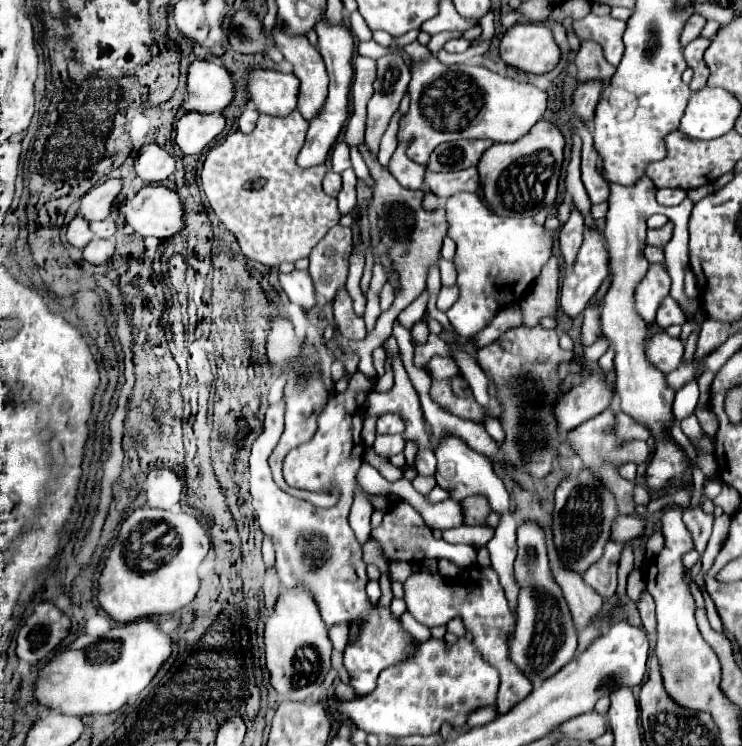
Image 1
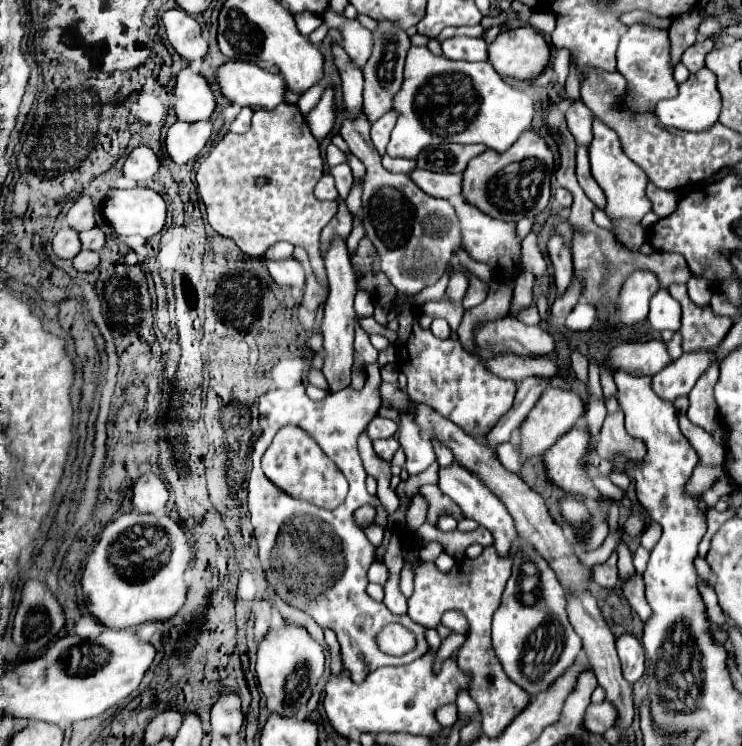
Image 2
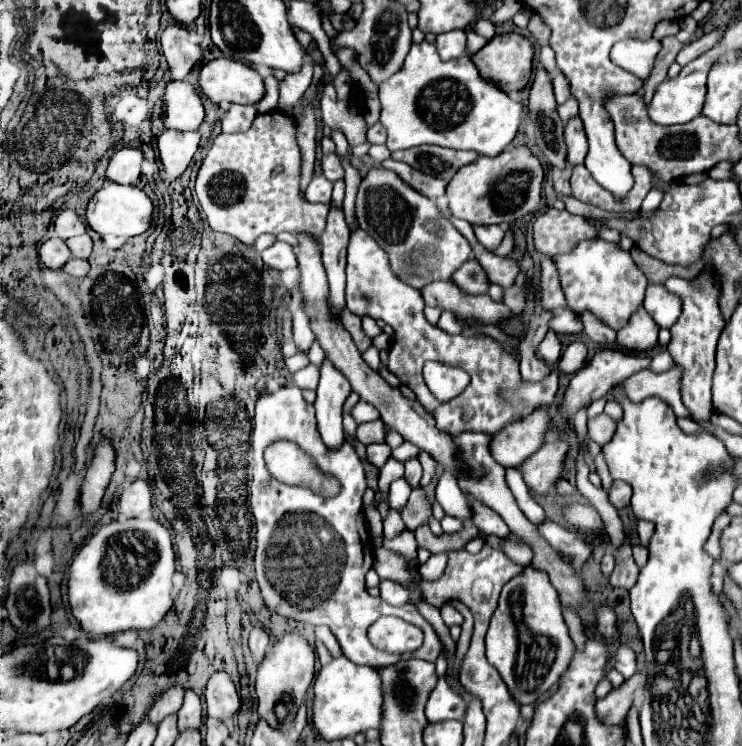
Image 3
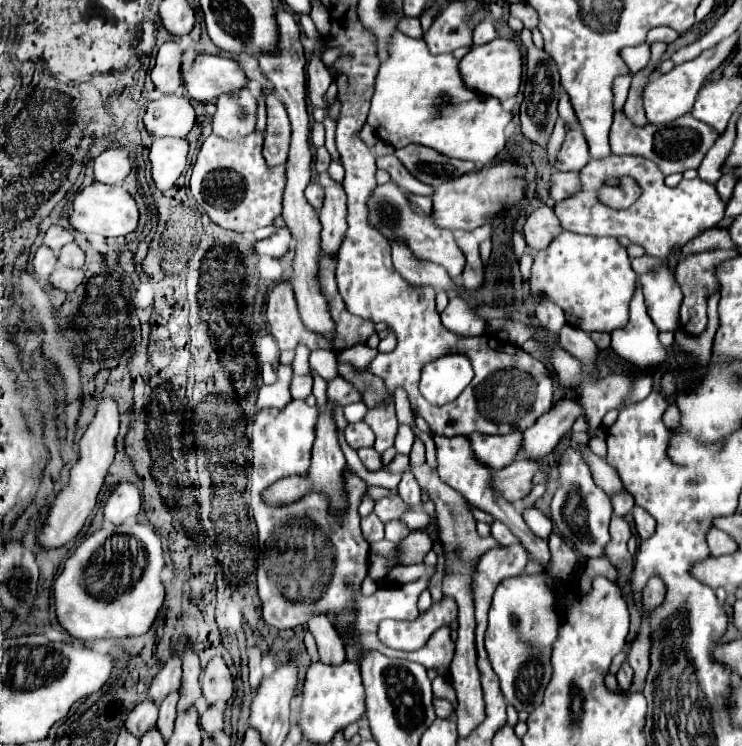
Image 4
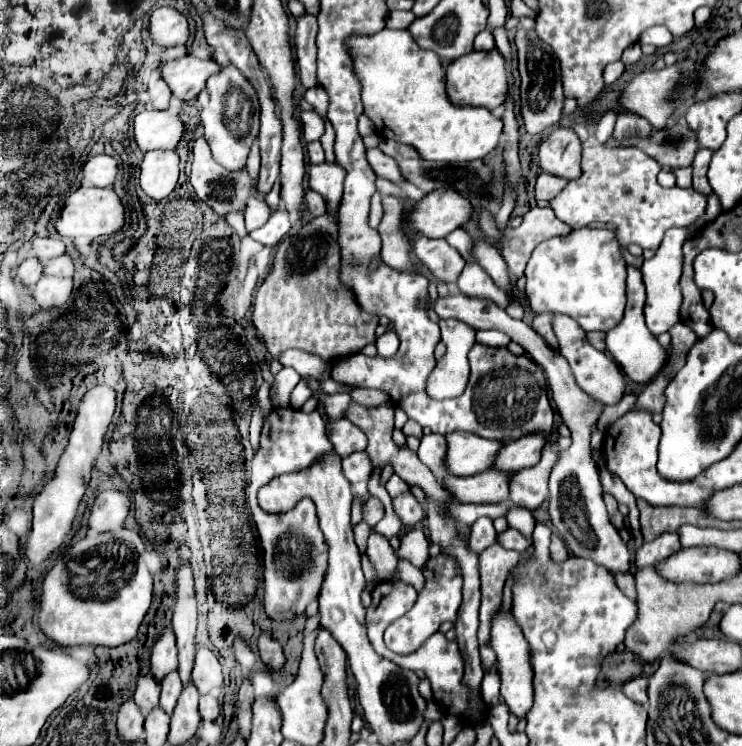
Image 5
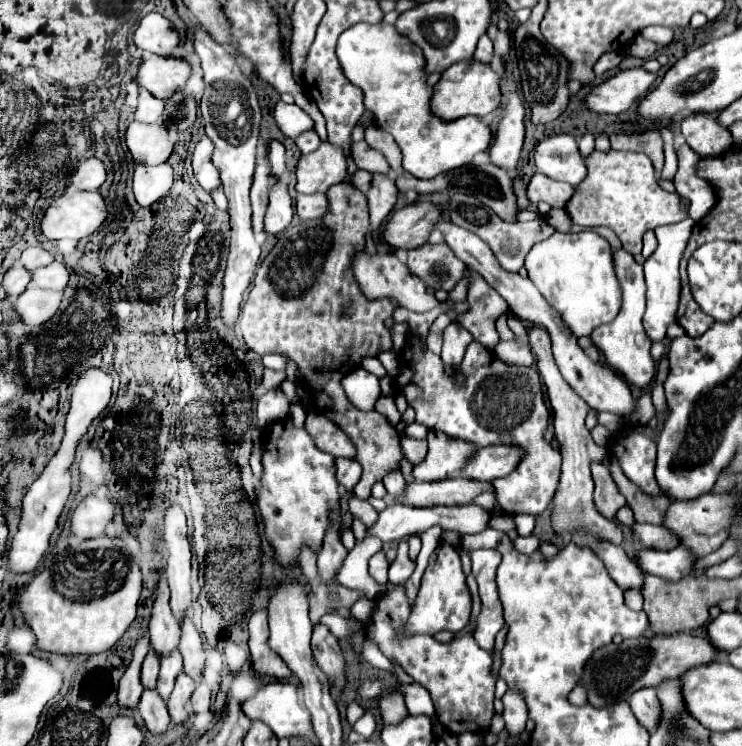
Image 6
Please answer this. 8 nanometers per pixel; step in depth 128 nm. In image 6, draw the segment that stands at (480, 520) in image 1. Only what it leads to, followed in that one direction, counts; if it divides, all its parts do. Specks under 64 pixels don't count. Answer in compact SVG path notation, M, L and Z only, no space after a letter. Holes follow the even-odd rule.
M356 496L350 498L350 512L356 518L360 518L366 526L372 526L376 522L376 516L378 516L378 512L368 504L368 500L360 500Z

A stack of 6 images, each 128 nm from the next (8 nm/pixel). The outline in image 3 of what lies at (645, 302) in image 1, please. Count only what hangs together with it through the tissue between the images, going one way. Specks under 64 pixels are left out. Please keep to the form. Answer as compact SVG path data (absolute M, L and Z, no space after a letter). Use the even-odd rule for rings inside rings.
M592 238L580 242L572 252L554 258L566 294L566 302L574 312L582 314L584 310L590 310L610 328L620 330L624 328L624 324L628 324L632 312L642 306L648 278L634 264L630 252L620 250L616 244L606 242L602 238Z

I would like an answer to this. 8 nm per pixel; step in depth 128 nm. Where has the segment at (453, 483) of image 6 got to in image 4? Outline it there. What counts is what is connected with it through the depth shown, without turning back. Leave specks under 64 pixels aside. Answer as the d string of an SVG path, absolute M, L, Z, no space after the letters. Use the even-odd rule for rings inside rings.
M518 458L516 462L508 464L502 470L496 470L492 476L492 484L496 492L500 492L506 500L518 502L526 498L532 490L532 476L542 470L542 462Z

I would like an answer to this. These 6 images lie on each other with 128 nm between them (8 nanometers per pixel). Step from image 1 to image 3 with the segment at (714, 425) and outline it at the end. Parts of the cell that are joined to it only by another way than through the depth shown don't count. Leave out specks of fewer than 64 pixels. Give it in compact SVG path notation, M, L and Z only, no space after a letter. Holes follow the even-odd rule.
M704 272L698 276L696 284L692 284L690 280L682 280L682 278L668 278L664 282L664 286L672 294L680 296L680 300L682 300L682 314L680 314L678 322L670 328L671 340L668 344L668 352L672 354L674 362L684 368L682 400L694 420L698 420L698 422L708 420L714 414L712 396L710 396L712 372L716 368L714 354L716 354L716 344L718 344L720 332L724 330L724 324L726 324L724 318L720 316L720 308L716 302L718 292L720 292L718 274Z

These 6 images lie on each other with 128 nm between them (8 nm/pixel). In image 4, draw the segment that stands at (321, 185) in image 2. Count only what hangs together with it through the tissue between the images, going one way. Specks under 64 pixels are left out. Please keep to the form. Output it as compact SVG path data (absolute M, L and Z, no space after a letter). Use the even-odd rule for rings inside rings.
M318 182L308 184L308 188L306 188L306 198L310 200L312 208L318 212L318 210L322 208L322 202L324 202L324 188L320 188Z

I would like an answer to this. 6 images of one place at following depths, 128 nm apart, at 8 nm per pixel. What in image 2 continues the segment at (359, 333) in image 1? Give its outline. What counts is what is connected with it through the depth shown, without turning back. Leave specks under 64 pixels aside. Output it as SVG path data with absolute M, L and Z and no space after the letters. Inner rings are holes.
M336 240L332 248L326 254L326 276L330 294L324 306L324 320L322 320L322 334L324 334L324 348L328 352L324 362L324 376L330 384L330 392L338 392L346 386L350 386L350 368L354 362L354 328L356 328L356 312L354 312L354 296L358 292L356 288L356 276L352 272L352 264L348 258L346 242Z

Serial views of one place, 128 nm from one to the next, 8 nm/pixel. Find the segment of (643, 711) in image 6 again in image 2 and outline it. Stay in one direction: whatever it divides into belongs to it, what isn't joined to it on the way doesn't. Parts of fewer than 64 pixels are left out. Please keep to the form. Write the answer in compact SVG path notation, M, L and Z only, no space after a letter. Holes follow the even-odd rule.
M620 634L616 636L616 650L622 662L622 674L624 678L634 684L636 680L642 678L644 674L644 648L642 642L634 634Z

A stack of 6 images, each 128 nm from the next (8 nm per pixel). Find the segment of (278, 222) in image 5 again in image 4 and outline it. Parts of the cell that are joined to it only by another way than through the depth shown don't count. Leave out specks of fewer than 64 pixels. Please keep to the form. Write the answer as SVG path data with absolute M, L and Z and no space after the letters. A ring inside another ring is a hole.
M276 230L270 238L256 242L256 252L270 256L270 258L282 258L290 250L290 232L288 230Z

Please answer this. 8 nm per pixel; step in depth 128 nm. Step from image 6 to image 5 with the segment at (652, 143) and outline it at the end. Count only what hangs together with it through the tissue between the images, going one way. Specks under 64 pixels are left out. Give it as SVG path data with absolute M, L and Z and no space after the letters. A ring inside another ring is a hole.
M628 112L618 114L616 128L614 128L616 140L624 140L624 138L632 138L632 136L648 136L650 132L652 132L652 126L642 116L628 114ZM692 167L674 170L676 175L676 185L681 188L688 188L692 184Z

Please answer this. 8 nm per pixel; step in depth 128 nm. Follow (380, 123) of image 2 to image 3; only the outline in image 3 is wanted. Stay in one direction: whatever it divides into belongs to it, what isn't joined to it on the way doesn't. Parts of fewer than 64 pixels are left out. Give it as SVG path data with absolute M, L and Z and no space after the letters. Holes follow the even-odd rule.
M380 122L370 126L370 130L368 130L368 142L370 144L386 144L386 128Z

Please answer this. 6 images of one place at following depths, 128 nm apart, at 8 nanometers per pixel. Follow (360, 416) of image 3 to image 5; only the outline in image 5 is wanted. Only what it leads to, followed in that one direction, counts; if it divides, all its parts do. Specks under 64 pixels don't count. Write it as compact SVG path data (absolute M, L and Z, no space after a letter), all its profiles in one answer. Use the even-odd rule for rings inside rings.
M313 392L312 397L323 404L325 413L331 419L343 418L351 401L350 396L345 393L327 395L320 392Z

